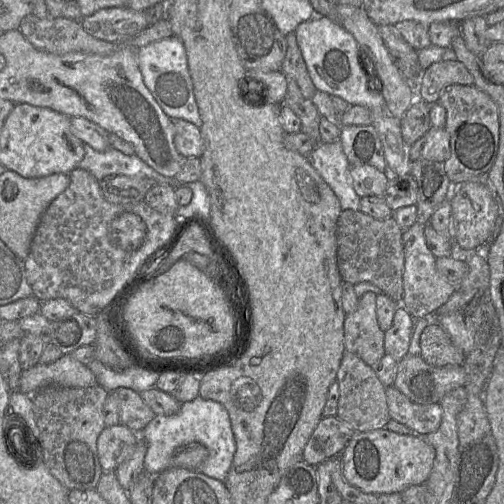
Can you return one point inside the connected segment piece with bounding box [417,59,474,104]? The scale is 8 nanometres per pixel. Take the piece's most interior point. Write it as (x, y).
(439, 75)

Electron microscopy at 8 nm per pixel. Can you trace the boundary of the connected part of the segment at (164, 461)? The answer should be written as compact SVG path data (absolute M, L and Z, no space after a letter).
M200 396L192 401L181 403L179 411L174 415L156 415L140 432L147 445L144 459L144 471L151 475L159 475L172 468L172 460L181 449L191 444L206 448L208 456L195 470L225 483L236 451L236 442L231 427L229 414L219 402L207 400Z

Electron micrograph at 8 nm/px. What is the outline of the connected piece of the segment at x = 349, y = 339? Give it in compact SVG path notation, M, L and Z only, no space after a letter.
M366 292L358 299L354 312L344 320L344 343L348 352L354 353L373 366L386 353L384 348L385 331L378 323L374 292Z

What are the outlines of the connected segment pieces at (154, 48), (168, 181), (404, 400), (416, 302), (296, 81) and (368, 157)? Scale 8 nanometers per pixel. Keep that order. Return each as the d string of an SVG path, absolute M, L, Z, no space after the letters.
M172 35L137 49L137 56L143 81L165 114L170 119L180 118L200 128L202 119L195 100L183 42Z
M85 144L85 154L78 168L89 171L99 181L110 175L126 175L153 179L156 184L181 187L174 179L165 177L136 155L126 155L112 147L97 151Z
M393 385L387 387L386 396L391 419L404 424L418 435L427 435L439 428L442 421L440 403L414 403Z
M415 222L403 231L404 272L401 305L414 318L432 316L454 293L456 286L447 281L436 268L436 257L428 248L424 235L425 224Z
M295 31L286 35L286 40L287 50L281 65L287 81L284 104L300 118L301 132L307 134L316 144L320 144L321 115L313 102L316 88L297 43Z
M372 124L341 127L340 142L351 166L371 165L386 171L383 144Z

